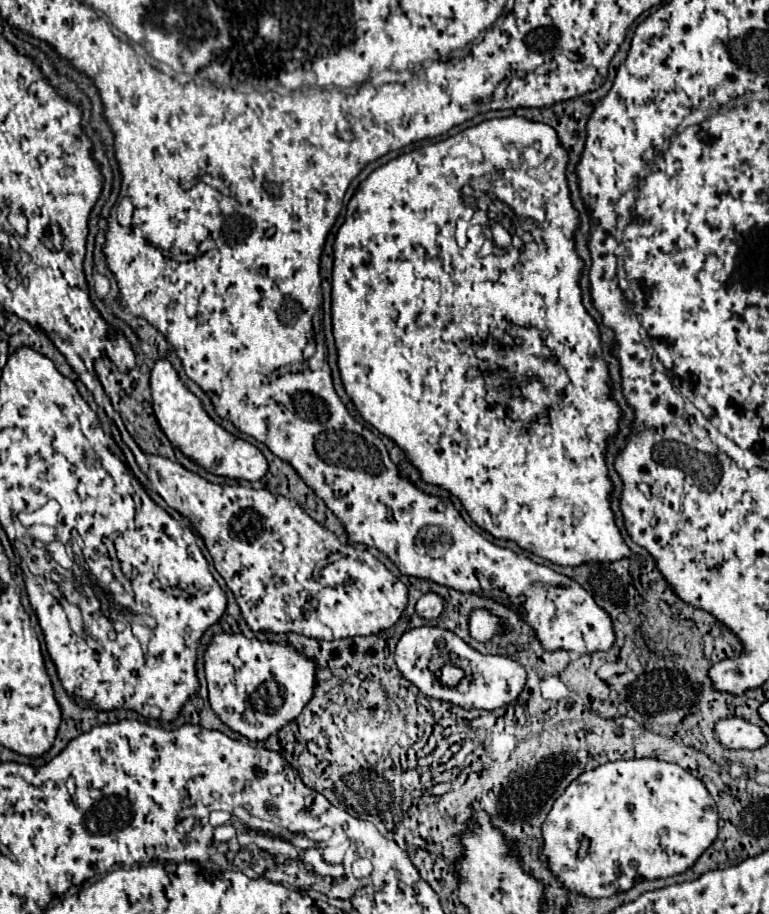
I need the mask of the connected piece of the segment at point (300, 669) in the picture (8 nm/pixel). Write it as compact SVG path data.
M220 634L220 636L214 636L214 640L210 642L204 656L204 666L206 666L206 680L208 680L212 710L230 730L254 742L266 740L268 736L276 734L282 726L292 722L312 698L316 664L304 658L302 654L298 654L290 644L248 640L244 634Z

